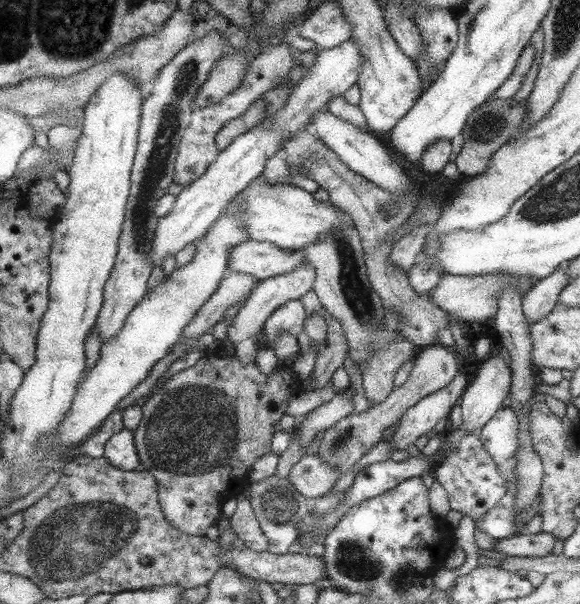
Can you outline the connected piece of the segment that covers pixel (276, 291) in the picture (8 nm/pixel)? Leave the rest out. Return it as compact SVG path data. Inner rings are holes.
M303 262L287 273L258 280L257 285L251 289L249 296L244 300L244 304L238 309L229 327L225 330L225 339L228 339L231 343L235 343L236 341L254 336L261 329L266 317L279 304L299 299L302 295L305 295L305 293L312 289L314 279L314 267L309 262Z

